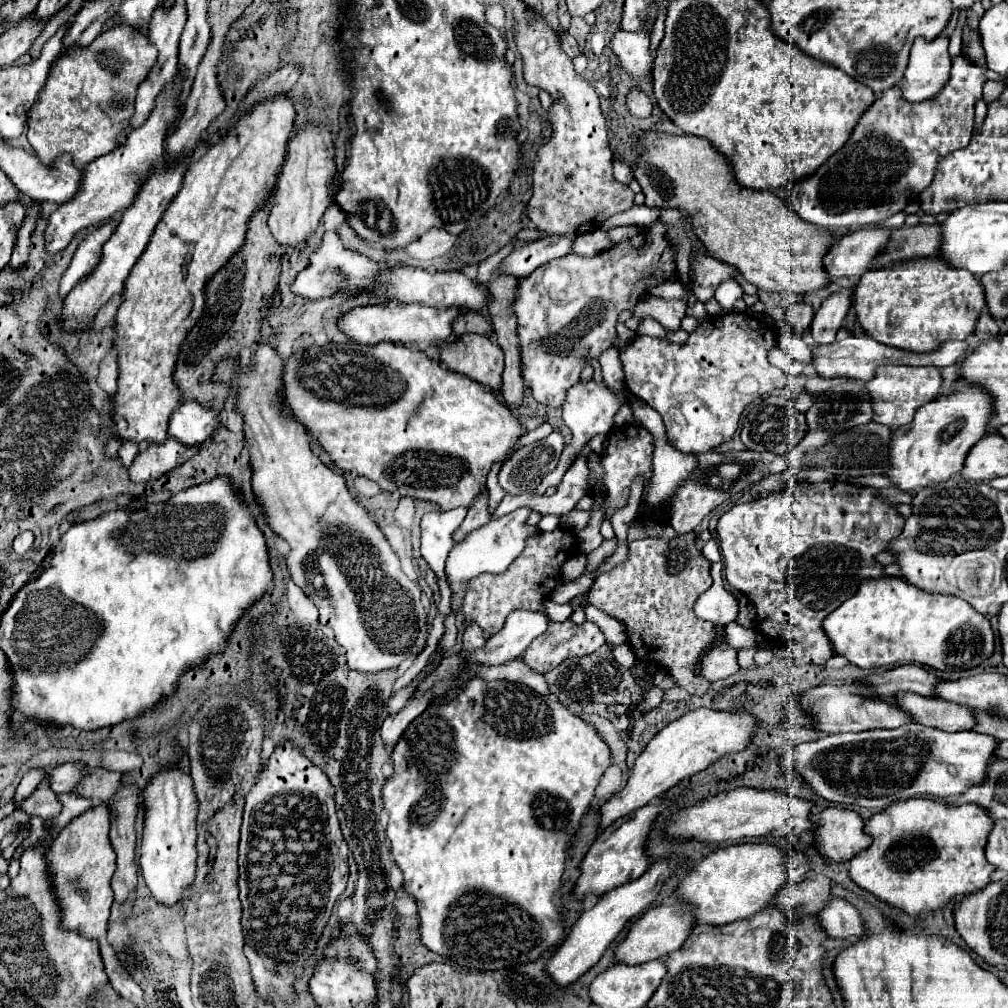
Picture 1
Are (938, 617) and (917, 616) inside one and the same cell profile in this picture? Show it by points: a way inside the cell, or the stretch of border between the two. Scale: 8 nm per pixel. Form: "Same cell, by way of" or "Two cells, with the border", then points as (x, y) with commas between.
Same cell, by way of (934, 622)

